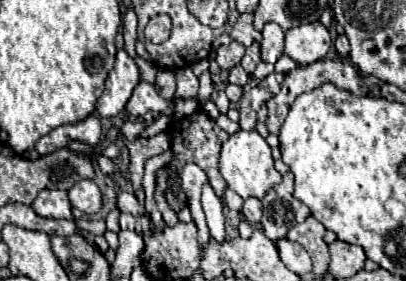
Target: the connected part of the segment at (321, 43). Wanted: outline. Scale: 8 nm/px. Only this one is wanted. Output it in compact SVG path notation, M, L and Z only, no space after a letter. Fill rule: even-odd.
M302 24L286 30L284 54L290 56L298 66L308 66L322 60L330 50L330 32L320 24Z

